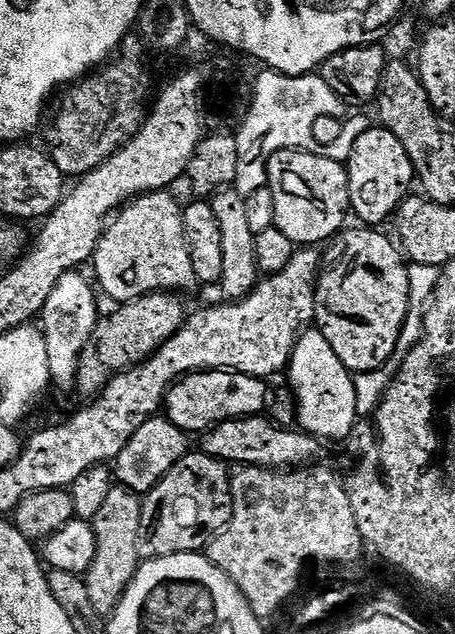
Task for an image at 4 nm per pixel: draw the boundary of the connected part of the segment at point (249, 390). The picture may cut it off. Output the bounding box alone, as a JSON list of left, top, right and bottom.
[165,372,269,434]

